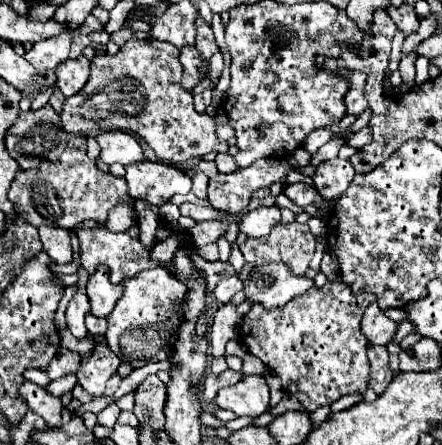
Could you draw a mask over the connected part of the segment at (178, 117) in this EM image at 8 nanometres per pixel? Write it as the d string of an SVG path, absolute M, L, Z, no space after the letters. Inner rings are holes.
M130 39L114 57L94 57L88 83L64 103L62 127L68 133L86 135L106 129L132 131L154 149L158 159L172 165L220 151L222 141L216 137L214 119L194 111L194 97L180 83L182 63L178 57L180 51L174 45L154 39Z

